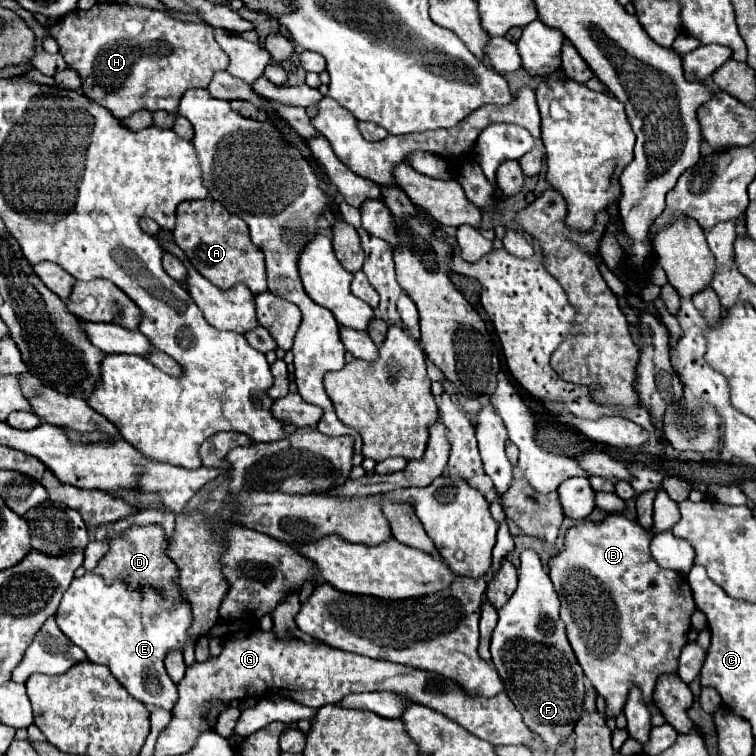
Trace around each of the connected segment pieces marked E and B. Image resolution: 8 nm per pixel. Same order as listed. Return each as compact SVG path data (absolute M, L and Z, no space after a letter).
M87 571L83 577L73 579L71 587L63 593L61 605L57 609L57 625L59 629L85 651L87 659L91 663L101 663L111 669L115 679L145 705L163 707L167 711L173 709L177 701L177 685L169 679L163 661L169 651L183 651L185 643L189 641L189 629L193 625L191 617L191 605L187 599L175 601L173 597L167 597L155 587L139 587L131 589L123 579L115 579L113 583L105 583L103 577L97 577L97 573Z
M607 515L601 523L585 519L567 531L565 549L549 561L549 577L561 599L561 619L567 627L569 643L583 673L597 693L605 697L607 717L623 711L631 685L637 685L643 691L643 699L651 701L657 677L677 671L679 653L687 643L687 631L691 627L689 617L695 611L687 579L675 571L661 569L653 561L649 553L651 537L651 531L645 531L625 515Z

